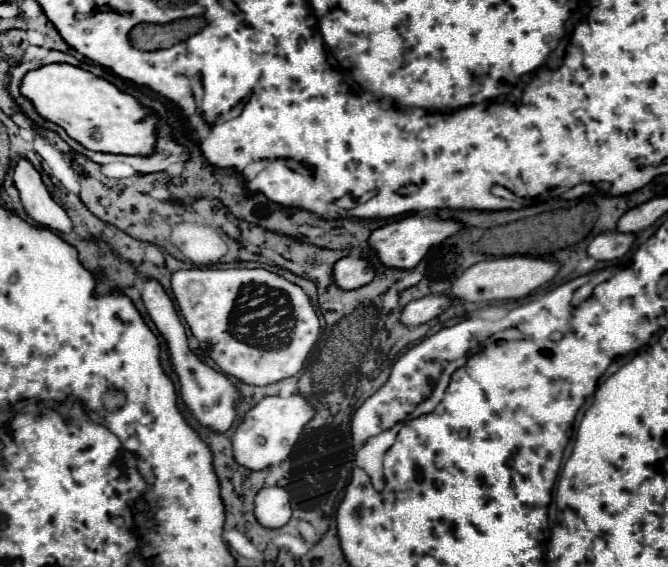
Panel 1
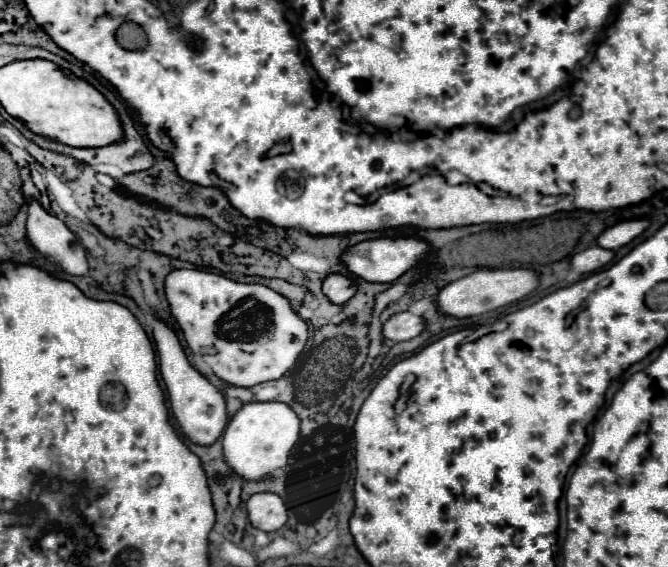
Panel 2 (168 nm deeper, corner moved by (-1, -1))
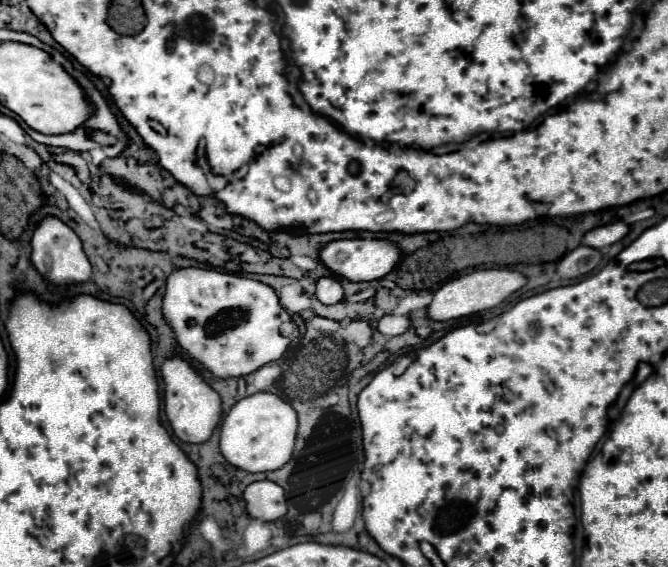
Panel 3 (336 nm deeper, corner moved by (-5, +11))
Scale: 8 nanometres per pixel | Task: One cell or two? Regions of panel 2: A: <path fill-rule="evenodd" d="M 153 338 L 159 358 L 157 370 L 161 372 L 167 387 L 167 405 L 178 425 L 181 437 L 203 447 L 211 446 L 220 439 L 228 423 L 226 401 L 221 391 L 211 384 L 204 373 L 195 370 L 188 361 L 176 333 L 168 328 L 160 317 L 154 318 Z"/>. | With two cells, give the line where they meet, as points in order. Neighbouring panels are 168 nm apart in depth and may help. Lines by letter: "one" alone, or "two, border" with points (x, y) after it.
A: one

